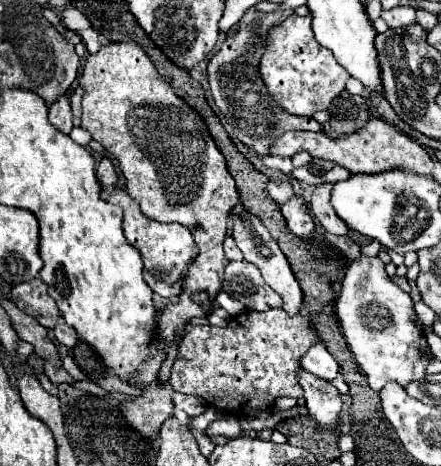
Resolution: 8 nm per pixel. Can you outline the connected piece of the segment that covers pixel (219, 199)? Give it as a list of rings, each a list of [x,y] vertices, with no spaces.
[[[115,41],[101,47],[99,53],[89,55],[79,83],[85,89],[81,127],[119,161],[127,193],[139,201],[141,211],[149,219],[185,225],[199,247],[179,301],[157,313],[159,341],[165,343],[167,351],[175,329],[185,327],[193,317],[207,315],[189,295],[207,291],[215,299],[221,291],[223,271],[229,263],[223,253],[223,239],[227,237],[231,209],[239,203],[235,179],[227,171],[225,157],[217,149],[201,115],[175,95],[169,81],[159,75],[135,41]]]

